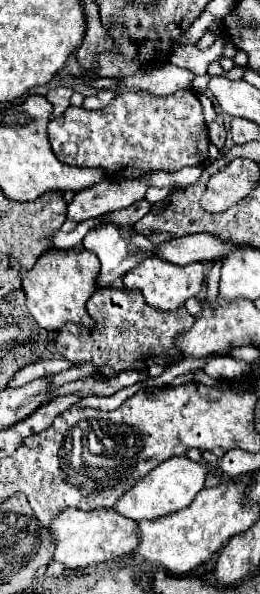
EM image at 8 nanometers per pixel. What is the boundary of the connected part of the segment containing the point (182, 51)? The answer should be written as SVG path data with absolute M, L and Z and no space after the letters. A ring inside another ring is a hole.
M217 35L217 41L211 49L207 51L199 51L195 45L177 45L173 49L173 55L171 55L171 63L177 65L177 67L185 67L189 69L191 73L195 75L205 75L207 73L207 65L215 59L219 59L219 55L223 53L223 39Z

